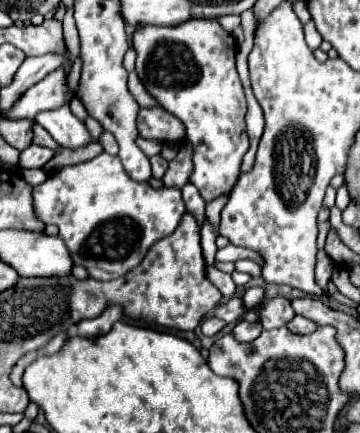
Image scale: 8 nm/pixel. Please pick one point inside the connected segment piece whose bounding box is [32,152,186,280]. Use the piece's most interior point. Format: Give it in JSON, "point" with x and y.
{"point":[108,221]}

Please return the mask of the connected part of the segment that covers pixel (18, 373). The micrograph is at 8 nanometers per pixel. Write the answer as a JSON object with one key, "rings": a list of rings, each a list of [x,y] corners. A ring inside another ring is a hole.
{"rings":[[[24,355],[18,362],[15,364],[12,372],[10,374],[10,379],[15,386],[22,387],[22,375],[25,368],[33,361],[33,358],[29,358],[29,355]]]}

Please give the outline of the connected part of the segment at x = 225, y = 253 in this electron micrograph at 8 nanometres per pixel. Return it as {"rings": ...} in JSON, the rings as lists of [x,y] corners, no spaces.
{"rings":[[[228,244],[226,248],[218,250],[218,254],[216,254],[216,260],[220,260],[220,262],[236,262],[236,260],[240,260],[240,258],[254,260],[256,264],[264,266],[264,260],[262,260],[262,256],[260,256],[258,252],[254,252],[254,250],[250,250],[250,248],[240,248],[240,246]]]}

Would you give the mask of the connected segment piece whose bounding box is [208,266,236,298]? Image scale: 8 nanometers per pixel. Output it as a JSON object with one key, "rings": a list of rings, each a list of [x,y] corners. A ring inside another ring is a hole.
{"rings":[[[210,266],[210,268],[208,268],[208,276],[210,276],[210,282],[214,282],[214,286],[216,286],[216,288],[222,292],[222,296],[230,298],[230,296],[234,294],[236,286],[234,286],[234,282],[232,282],[230,274],[226,274],[226,272],[220,272],[218,268]]]}

